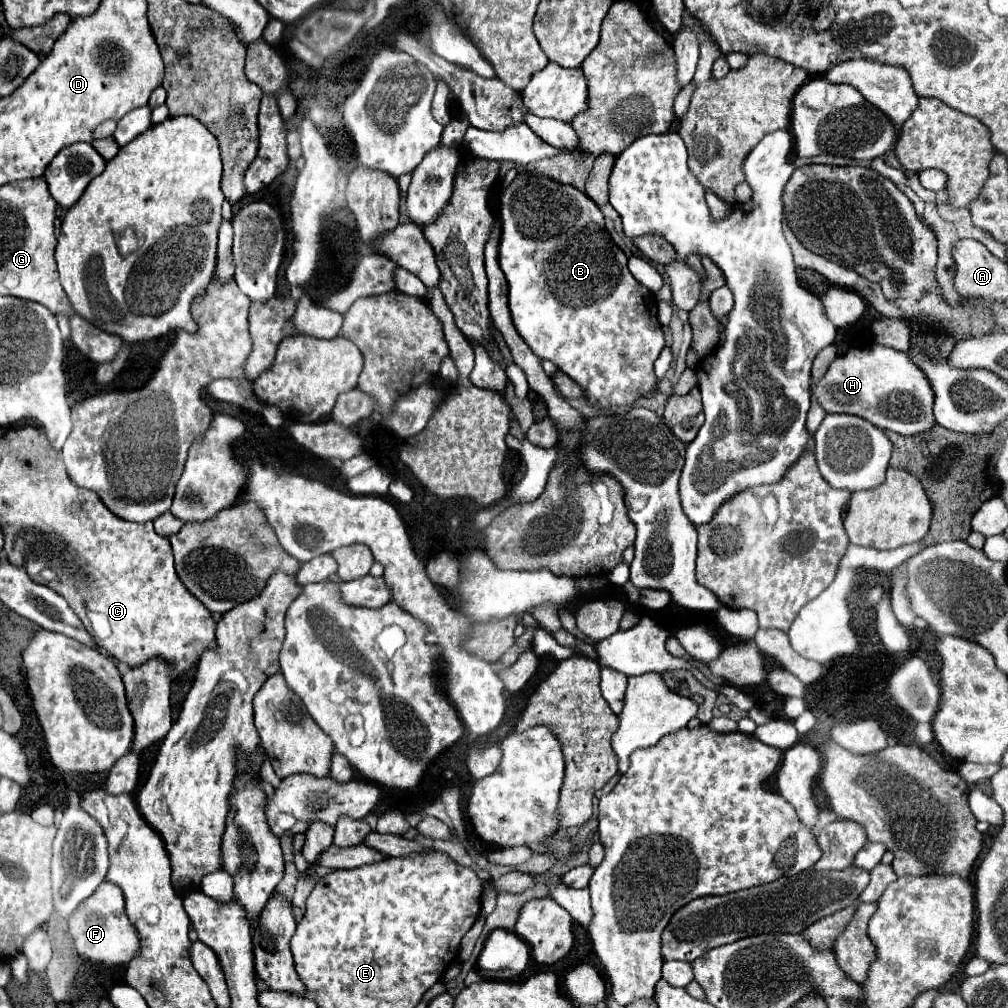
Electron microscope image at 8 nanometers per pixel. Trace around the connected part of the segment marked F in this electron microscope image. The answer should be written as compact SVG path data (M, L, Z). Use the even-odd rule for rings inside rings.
M102 882L96 892L74 910L74 914L68 918L68 924L74 946L82 958L102 962L106 966L118 966L128 964L140 948L138 934L124 912L122 890L112 882Z

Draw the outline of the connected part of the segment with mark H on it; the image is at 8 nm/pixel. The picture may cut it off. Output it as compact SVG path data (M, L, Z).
M874 344L838 356L812 392L826 412L854 414L882 430L892 430L902 436L928 434L928 430L936 426L932 414L932 384L924 378L924 372L912 358L888 346Z

